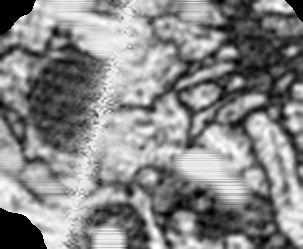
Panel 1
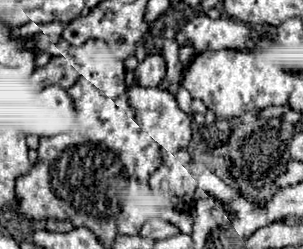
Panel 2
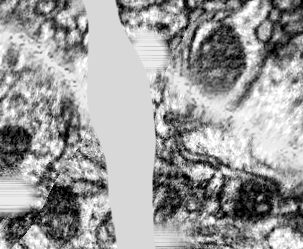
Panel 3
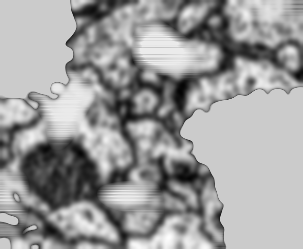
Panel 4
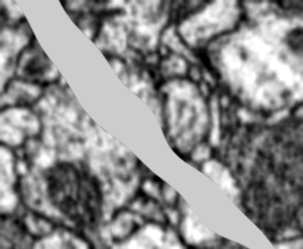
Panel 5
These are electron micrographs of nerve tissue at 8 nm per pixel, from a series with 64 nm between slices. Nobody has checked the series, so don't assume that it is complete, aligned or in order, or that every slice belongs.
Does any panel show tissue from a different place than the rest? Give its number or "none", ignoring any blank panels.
3

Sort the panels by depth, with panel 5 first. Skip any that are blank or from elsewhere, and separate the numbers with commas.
5, 4, 2, 1

